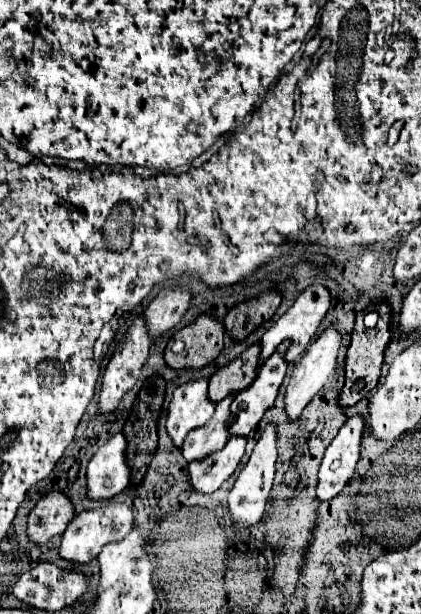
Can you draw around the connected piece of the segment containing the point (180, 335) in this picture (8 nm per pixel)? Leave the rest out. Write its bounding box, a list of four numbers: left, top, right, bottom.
[165,317,225,371]

